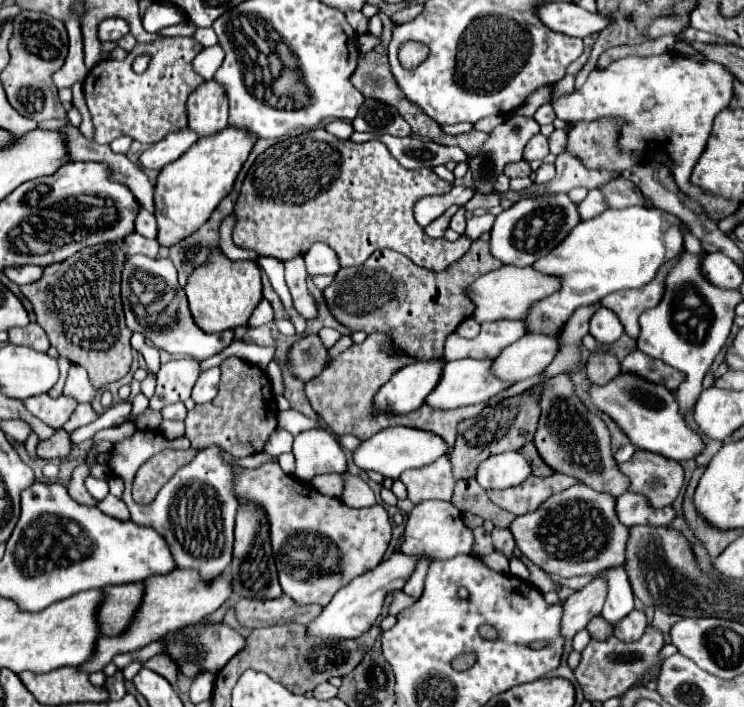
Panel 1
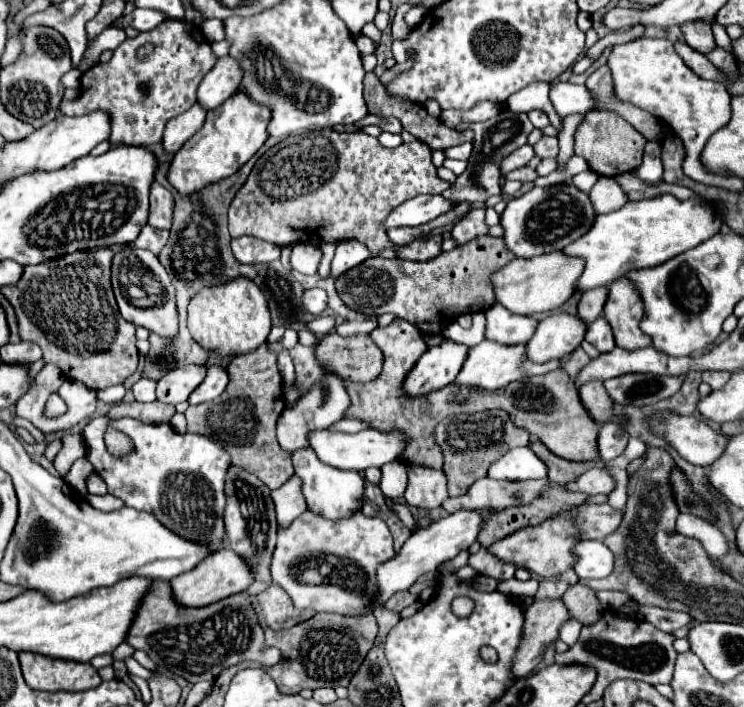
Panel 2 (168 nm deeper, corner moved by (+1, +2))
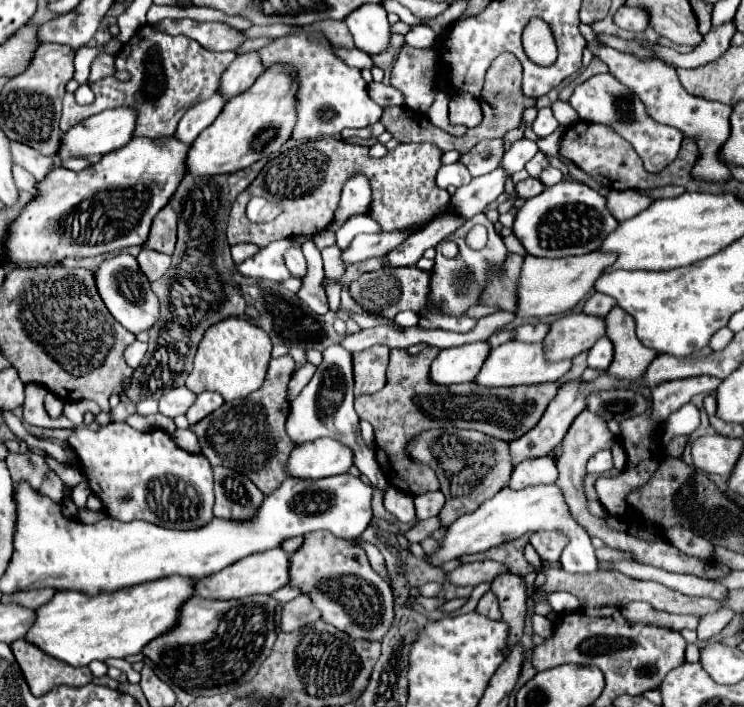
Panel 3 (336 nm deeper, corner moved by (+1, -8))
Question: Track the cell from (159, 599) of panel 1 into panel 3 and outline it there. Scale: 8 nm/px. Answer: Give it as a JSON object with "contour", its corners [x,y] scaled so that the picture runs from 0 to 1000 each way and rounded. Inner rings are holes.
{"contour":[[[367,775],[362,781],[345,781],[337,786],[329,786],[327,792],[316,795],[313,801],[276,818],[265,826],[265,843],[276,846],[292,846],[292,849],[310,849],[310,846],[327,846],[337,840],[367,840],[370,835],[380,832],[388,823],[388,784],[378,775]]]}

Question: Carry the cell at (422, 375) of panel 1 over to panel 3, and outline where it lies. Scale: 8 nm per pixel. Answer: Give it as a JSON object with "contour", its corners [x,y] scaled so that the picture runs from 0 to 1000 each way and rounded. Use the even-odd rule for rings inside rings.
{"contour":[[[636,484],[593,495],[579,515],[579,535],[582,540],[601,546],[617,540],[633,540],[644,529],[657,498],[660,498],[657,484]]]}

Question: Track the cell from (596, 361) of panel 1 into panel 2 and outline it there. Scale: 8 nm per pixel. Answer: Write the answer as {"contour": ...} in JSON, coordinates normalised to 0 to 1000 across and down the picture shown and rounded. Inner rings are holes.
{"contour":[[[794,537],[794,540],[784,543],[778,549],[778,560],[781,560],[784,571],[789,574],[792,586],[797,586],[797,591],[802,591],[802,597],[816,597],[816,591],[821,588],[821,563],[819,563],[819,557],[813,557],[810,537]]]}

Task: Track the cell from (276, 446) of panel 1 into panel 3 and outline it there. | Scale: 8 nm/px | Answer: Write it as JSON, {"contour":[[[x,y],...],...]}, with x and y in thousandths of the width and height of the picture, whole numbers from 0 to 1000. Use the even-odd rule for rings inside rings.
{"contour":[[[426,620],[421,625],[407,625],[394,634],[388,653],[383,656],[383,670],[388,676],[440,676],[450,670],[464,670],[474,656],[474,642],[458,625],[445,620]]]}

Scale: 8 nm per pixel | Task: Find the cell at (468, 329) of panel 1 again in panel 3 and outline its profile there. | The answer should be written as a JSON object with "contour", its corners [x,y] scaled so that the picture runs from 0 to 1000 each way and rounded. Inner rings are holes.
{"contour":[[[644,303],[636,311],[617,320],[609,331],[603,331],[595,342],[590,342],[585,348],[585,354],[587,354],[587,362],[585,362],[585,376],[579,382],[579,407],[577,407],[574,441],[563,447],[560,461],[569,464],[569,467],[593,464],[593,467],[609,467],[609,470],[630,470],[641,458],[641,450],[630,450],[628,438],[630,438],[630,433],[644,430],[647,413],[652,410],[652,402],[655,402],[655,393],[657,393],[657,382],[663,382],[663,388],[668,388],[668,379],[676,379],[676,371],[679,371],[684,356],[681,356],[681,351],[676,345],[676,337],[665,328],[663,317],[655,311],[652,303]],[[638,317],[649,317],[657,325],[657,342],[655,342],[655,348],[649,354],[633,354],[625,345],[625,331]],[[601,339],[606,339],[606,342],[612,342],[617,348],[617,359],[612,365],[598,365],[593,359],[593,351],[595,351],[595,345]],[[585,433],[593,433],[593,436],[585,441]]]}

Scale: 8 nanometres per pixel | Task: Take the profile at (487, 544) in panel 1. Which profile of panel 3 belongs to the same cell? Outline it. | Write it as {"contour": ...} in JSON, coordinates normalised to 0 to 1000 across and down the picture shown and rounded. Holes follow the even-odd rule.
{"contour":[[[426,752],[413,755],[410,769],[391,789],[388,829],[415,840],[440,883],[448,883],[453,891],[480,905],[515,905],[531,874],[528,837],[523,826],[499,803],[493,784],[485,775],[474,772],[474,767],[448,761],[448,755]]]}

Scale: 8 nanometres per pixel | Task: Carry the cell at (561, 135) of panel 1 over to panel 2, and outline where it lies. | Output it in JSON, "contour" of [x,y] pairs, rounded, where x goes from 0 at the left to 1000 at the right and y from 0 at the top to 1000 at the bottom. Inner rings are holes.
{"contour":[[[730,192],[716,209],[719,209],[719,215],[722,215],[724,223],[746,223],[749,215],[751,215],[746,192]]]}

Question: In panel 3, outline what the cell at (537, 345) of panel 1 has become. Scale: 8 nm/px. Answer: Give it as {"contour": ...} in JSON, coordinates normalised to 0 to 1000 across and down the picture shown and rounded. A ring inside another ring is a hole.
{"contour":[[[759,444],[749,450],[733,478],[733,501],[738,509],[773,506],[789,498],[808,475],[813,475],[813,450],[792,444]]]}

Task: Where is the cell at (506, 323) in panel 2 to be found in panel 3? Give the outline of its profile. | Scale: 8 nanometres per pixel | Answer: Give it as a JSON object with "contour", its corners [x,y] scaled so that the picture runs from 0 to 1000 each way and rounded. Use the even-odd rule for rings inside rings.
{"contour":[[[724,455],[724,458],[703,458],[698,464],[692,464],[692,481],[706,481],[706,484],[727,484],[735,470],[738,470],[741,458],[738,455]]]}

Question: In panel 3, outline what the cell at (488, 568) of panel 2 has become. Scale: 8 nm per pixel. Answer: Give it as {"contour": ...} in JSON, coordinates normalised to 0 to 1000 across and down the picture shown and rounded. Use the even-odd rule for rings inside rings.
{"contour":[[[655,837],[644,854],[641,854],[641,868],[649,868],[660,877],[673,877],[673,866],[671,866],[671,854],[668,854],[668,846],[663,837]]]}

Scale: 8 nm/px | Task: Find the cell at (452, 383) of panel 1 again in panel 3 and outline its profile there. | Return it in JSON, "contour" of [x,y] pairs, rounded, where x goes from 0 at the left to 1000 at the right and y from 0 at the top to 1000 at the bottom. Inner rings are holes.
{"contour":[[[681,484],[660,495],[657,506],[652,509],[652,518],[641,529],[638,540],[649,546],[698,546],[698,543],[730,543],[730,540],[749,540],[757,529],[762,529],[767,521],[767,509],[751,509],[741,512],[733,506],[730,484],[708,487],[708,484]]]}

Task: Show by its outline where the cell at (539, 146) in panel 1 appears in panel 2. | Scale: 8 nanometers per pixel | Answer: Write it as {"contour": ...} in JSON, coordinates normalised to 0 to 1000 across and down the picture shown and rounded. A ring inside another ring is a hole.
{"contour":[[[706,204],[700,209],[695,209],[695,215],[684,218],[676,229],[673,229],[673,246],[679,249],[681,243],[692,240],[692,238],[700,238],[700,235],[708,235],[714,226],[719,223],[719,215],[716,215],[716,207],[714,204]]]}

